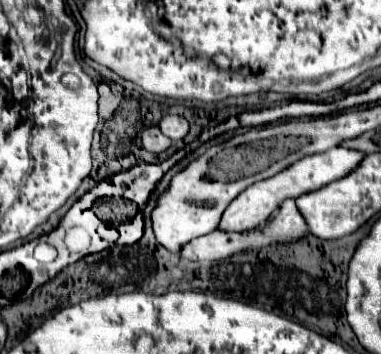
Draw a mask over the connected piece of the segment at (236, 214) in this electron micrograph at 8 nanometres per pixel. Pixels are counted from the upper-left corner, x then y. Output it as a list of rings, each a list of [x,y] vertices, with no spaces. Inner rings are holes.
[[[331,148],[327,152],[321,154],[313,154],[313,156],[305,156],[301,160],[297,160],[295,164],[291,164],[289,168],[281,170],[279,174],[265,178],[261,182],[251,184],[247,190],[243,190],[225,210],[223,218],[221,218],[221,226],[219,230],[233,230],[233,232],[243,232],[243,230],[251,230],[257,228],[261,224],[265,224],[269,220],[269,216],[279,208],[279,204],[285,198],[299,198],[299,194],[307,194],[313,190],[319,190],[321,186],[327,186],[329,182],[341,180],[345,178],[345,174],[349,174],[351,170],[355,170],[361,160],[365,158],[365,154],[361,154],[361,150],[349,150],[349,148]]]

